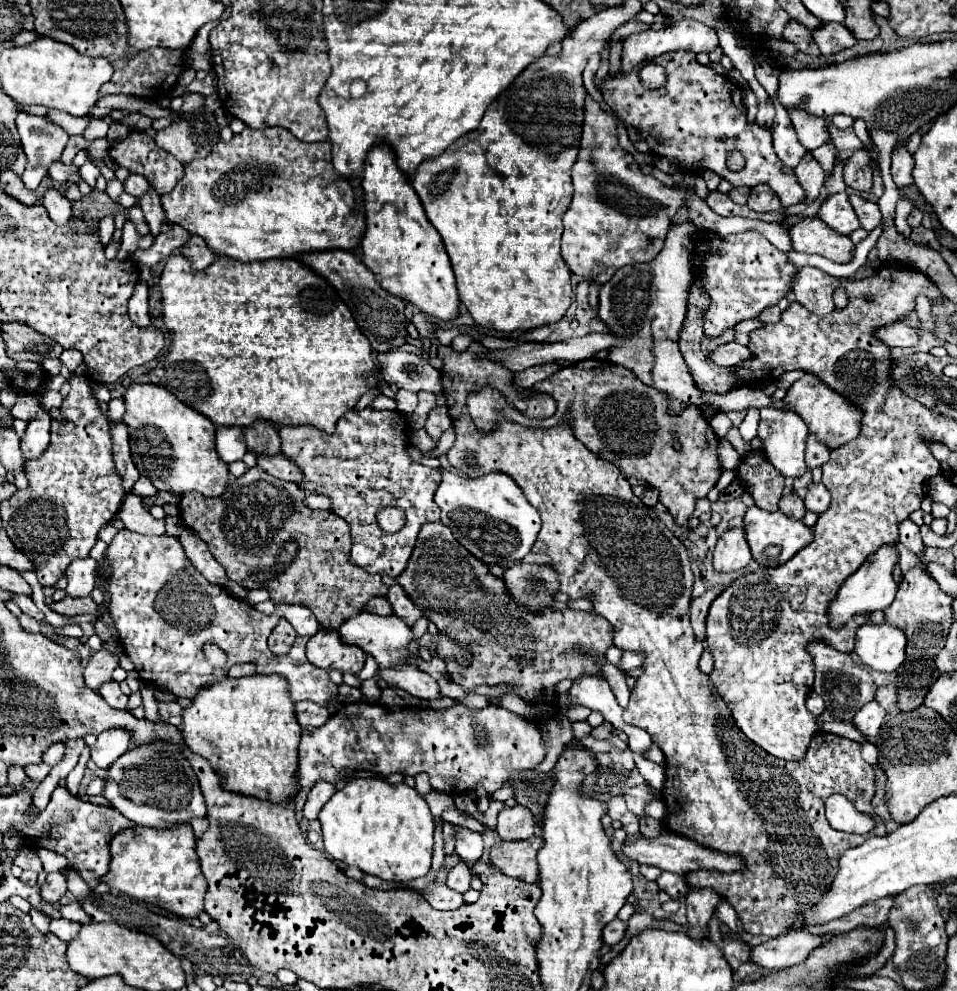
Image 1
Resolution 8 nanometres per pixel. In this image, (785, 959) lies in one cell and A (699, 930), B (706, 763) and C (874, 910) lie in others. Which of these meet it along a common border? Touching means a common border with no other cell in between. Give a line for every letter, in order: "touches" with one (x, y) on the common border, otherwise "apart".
A: apart
B: touches (781, 933)
C: touches (821, 934)

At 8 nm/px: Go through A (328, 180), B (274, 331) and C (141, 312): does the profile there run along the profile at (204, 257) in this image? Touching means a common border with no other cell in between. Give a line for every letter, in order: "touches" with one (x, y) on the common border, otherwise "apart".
A: touches (206, 243)
B: touches (190, 263)
C: apart

